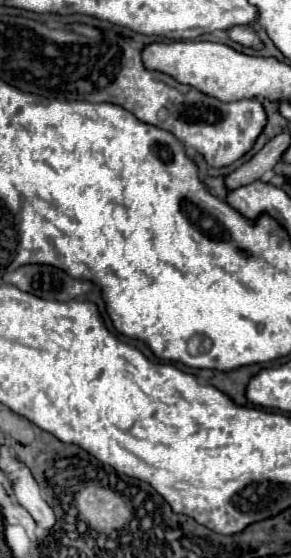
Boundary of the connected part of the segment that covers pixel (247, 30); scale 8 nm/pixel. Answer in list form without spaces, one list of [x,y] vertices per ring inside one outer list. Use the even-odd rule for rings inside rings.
[[[251,25],[229,27],[227,29],[227,37],[231,41],[235,41],[235,43],[241,43],[243,47],[251,47],[251,49],[257,49],[257,51],[263,49],[263,43],[257,39],[257,31]]]

